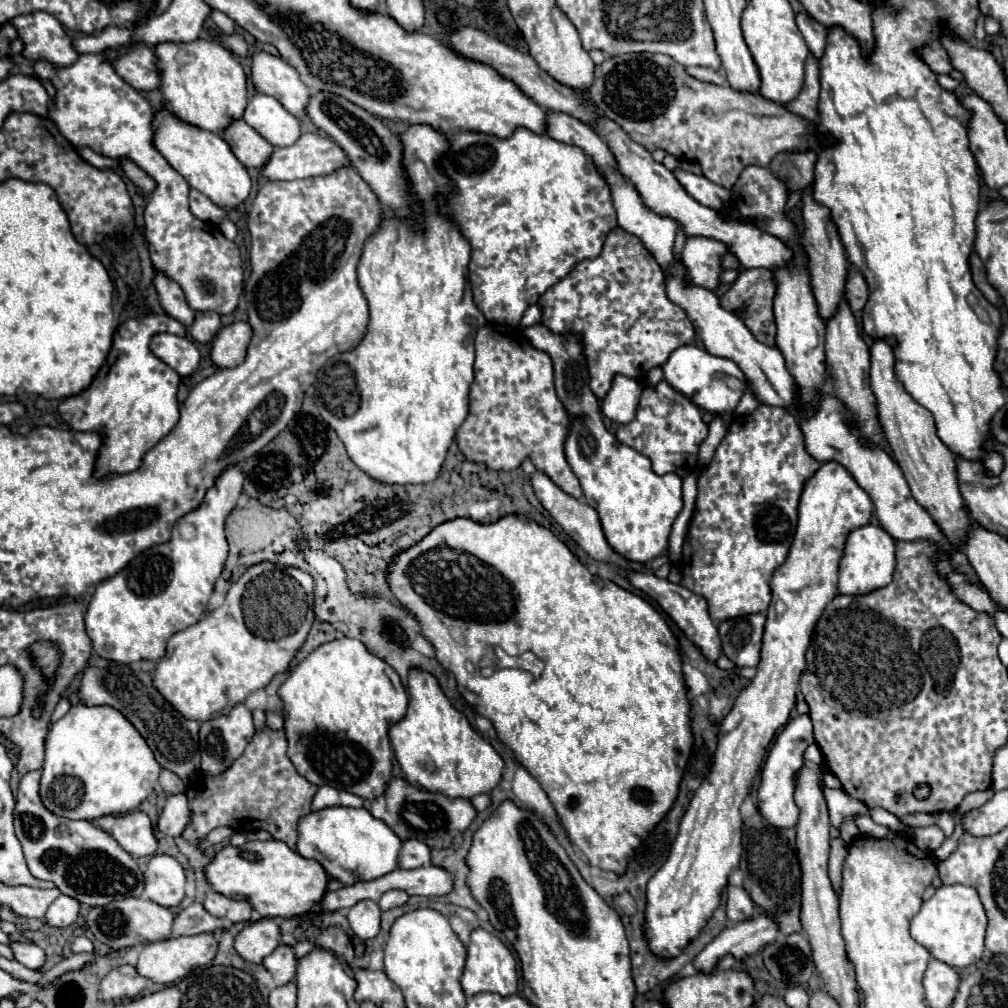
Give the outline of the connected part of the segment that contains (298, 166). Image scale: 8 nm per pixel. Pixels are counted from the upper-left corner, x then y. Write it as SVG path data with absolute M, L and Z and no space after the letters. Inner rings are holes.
M304 133L294 145L276 147L272 157L260 169L260 173L270 181L274 181L274 179L304 179L304 177L316 177L316 175L332 173L344 165L348 165L348 159L346 159L344 151L332 139L314 135L314 133Z

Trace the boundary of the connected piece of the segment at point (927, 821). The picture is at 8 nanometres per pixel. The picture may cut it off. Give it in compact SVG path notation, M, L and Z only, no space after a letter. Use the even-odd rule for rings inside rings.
M914 813L914 815L906 815L902 817L904 823L912 825L912 827L928 827L928 825L934 825L934 815L928 815L928 813Z

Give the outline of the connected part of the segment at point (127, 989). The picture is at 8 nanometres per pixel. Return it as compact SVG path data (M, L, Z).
M118 965L100 983L100 995L102 995L104 1001L134 999L134 997L144 993L146 981L148 981L146 977L136 973L136 967Z

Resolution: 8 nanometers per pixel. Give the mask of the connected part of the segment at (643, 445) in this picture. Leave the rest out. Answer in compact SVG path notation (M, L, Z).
M664 379L658 385L644 387L636 417L630 423L618 425L616 431L616 439L646 455L658 475L676 473L678 477L686 477L694 471L700 443L706 437L708 425L702 421L700 409L686 395L672 389Z

